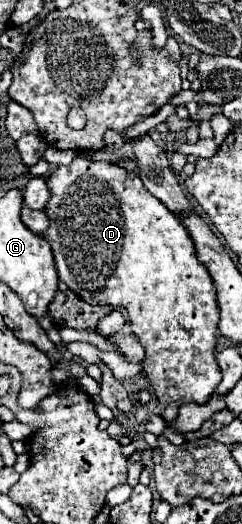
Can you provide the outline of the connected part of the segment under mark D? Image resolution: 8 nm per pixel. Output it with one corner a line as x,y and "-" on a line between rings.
81,155
69,166
55,168
47,178
47,188
51,198
45,214
49,214
51,222
41,236
53,248
59,280
87,304
121,306
129,312
131,334
145,348
143,376
161,404
207,404
221,382
221,370
215,360
219,312
209,272
197,260
193,240
181,220
149,194
135,172
109,162
89,162

